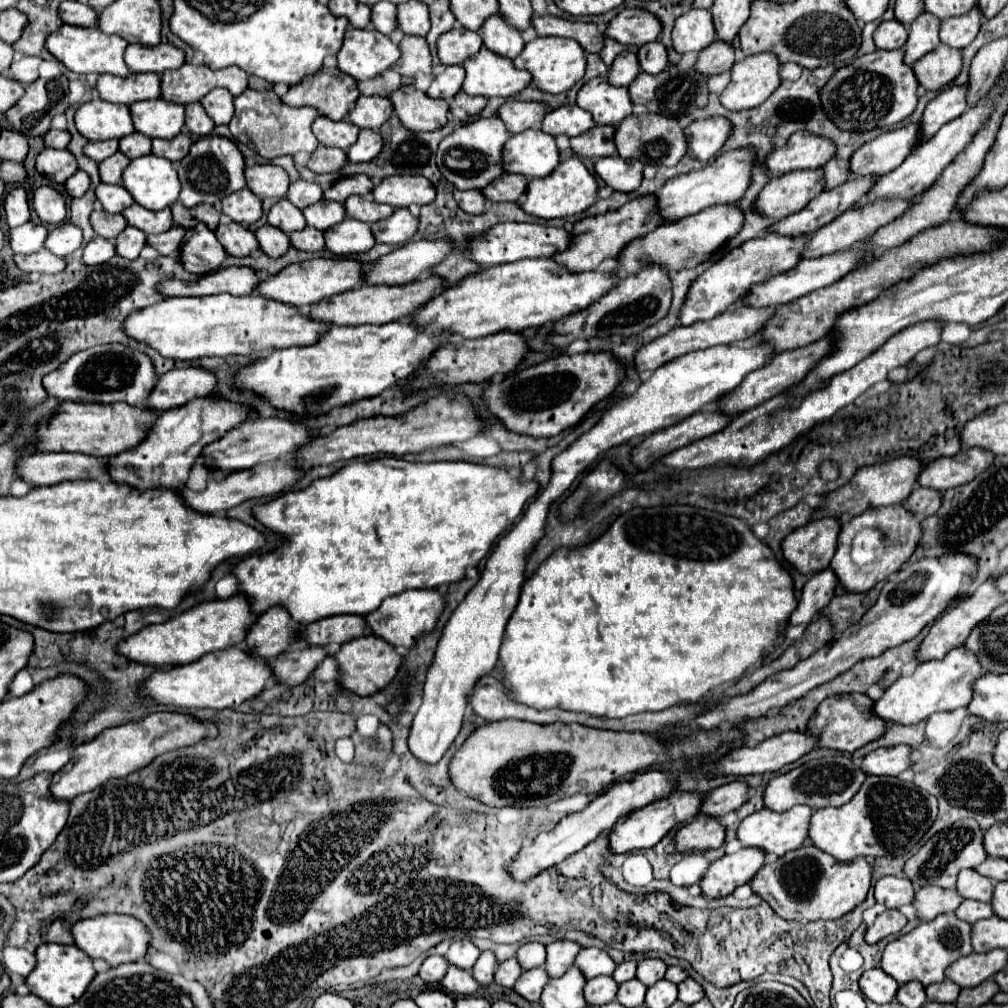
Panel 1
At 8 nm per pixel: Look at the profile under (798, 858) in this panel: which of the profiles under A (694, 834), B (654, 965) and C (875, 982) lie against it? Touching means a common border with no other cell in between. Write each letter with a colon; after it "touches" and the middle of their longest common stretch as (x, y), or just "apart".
A: apart
B: apart
C: apart

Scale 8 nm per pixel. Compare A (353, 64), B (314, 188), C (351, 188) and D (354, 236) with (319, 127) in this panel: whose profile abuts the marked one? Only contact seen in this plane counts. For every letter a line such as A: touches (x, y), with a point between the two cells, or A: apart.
A: apart
B: apart
C: apart
D: apart

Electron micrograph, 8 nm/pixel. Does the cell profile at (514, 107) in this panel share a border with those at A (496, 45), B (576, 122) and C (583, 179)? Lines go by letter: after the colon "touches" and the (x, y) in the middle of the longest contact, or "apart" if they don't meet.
A: apart
B: touches (543, 118)
C: apart

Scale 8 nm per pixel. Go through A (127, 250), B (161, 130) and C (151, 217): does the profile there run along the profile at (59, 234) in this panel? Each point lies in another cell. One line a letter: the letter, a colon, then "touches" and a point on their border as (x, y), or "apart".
A: apart
B: apart
C: apart

